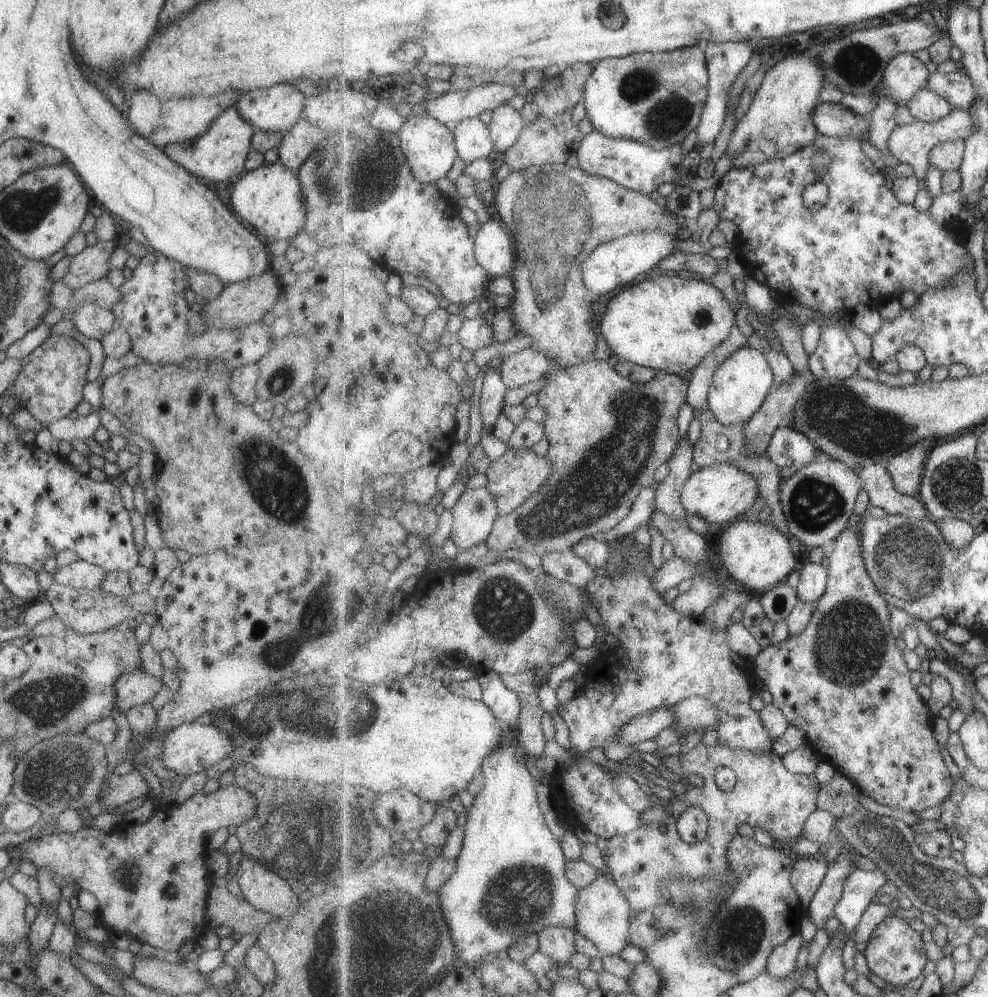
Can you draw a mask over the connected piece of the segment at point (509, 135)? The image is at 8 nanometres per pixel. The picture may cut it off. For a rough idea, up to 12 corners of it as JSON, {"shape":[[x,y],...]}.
{"shape":[[506,103],[494,111],[491,129],[500,160],[520,140],[527,121]]}

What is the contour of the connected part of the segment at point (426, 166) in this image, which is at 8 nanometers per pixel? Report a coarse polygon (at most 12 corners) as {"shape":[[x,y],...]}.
{"shape":[[410,116],[401,134],[414,174],[442,180],[459,150],[452,126]]}

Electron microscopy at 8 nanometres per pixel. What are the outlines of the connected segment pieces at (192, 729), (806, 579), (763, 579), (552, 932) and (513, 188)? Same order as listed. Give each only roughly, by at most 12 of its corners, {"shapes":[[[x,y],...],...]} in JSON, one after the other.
{"shapes":[[[202,719],[164,736],[161,766],[187,777],[230,756],[235,744]],[[808,563],[799,597],[819,603],[829,587],[829,567]],[[749,517],[721,534],[733,584],[765,594],[800,551],[772,522]],[[554,925],[538,934],[541,949],[571,966],[577,953],[576,928]],[[566,163],[495,188],[518,243],[513,307],[567,367],[598,334],[585,261],[683,219]]]}

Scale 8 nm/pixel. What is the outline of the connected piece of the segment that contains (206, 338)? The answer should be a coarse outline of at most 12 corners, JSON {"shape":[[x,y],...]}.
{"shape":[[154,250],[112,308],[146,363],[232,370],[276,346],[262,322],[189,333],[184,266]]}

